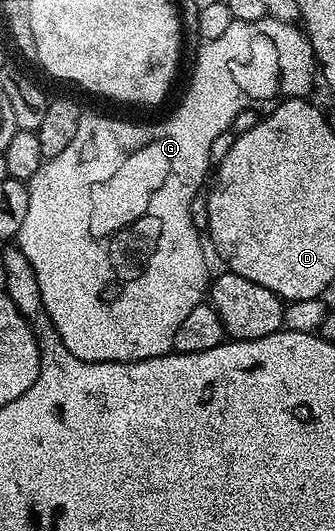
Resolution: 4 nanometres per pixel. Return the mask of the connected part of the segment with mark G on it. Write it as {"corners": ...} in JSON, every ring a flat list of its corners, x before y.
{"corners":[[265,18,258,21,240,21,233,19,230,30,226,34,199,45,200,53,196,56,196,65,192,68,192,77,188,80,188,89,180,100,180,105,172,112,169,120,161,124,131,124,128,120,111,120,108,116,81,115,78,130,74,139,62,154,45,160,44,164,34,174,32,180,27,181,30,194,30,210,26,210,26,222,22,222,22,230,18,237,18,247,26,254,30,266,34,266,34,274,38,278,40,302,52,325,60,335,60,341,74,354,74,358,82,358,86,362,134,362,135,360,149,360,155,356,167,356,174,349,174,334,178,334,178,326,190,315,190,310,198,306,206,296,210,287,210,271,208,260,204,257,202,234,194,226,190,218,190,202,201,195,200,188,210,176,210,146,214,138,227,133,232,127,234,118,242,109,249,107,252,100,275,101,281,95,280,83,284,80,283,95,288,98,304,98,312,88,312,75,317,75,318,65,312,54,312,44,307,35,295,23,287,24,281,20]]}

